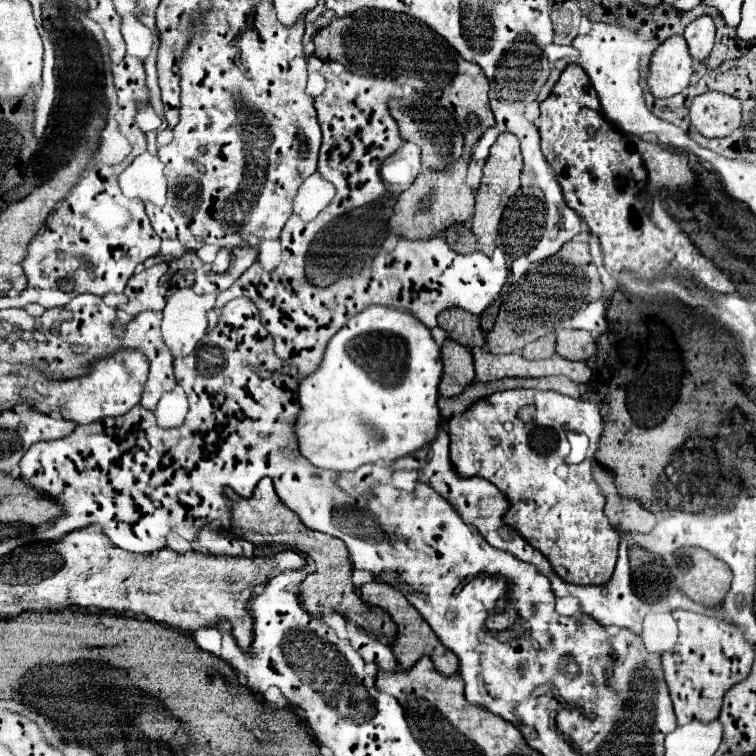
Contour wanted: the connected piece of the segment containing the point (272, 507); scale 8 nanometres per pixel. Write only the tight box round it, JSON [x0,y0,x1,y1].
[226,478,394,638]

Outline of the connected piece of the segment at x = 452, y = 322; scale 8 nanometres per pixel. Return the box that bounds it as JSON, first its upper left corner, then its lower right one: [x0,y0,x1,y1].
[438,308,484,348]

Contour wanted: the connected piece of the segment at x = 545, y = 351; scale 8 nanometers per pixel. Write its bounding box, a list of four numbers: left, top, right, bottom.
[524,334,556,360]

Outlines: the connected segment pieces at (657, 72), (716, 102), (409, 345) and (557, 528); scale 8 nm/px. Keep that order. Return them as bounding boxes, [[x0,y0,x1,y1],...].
[[648,36,694,98],[690,92,742,138],[296,306,440,470],[448,390,620,584]]

